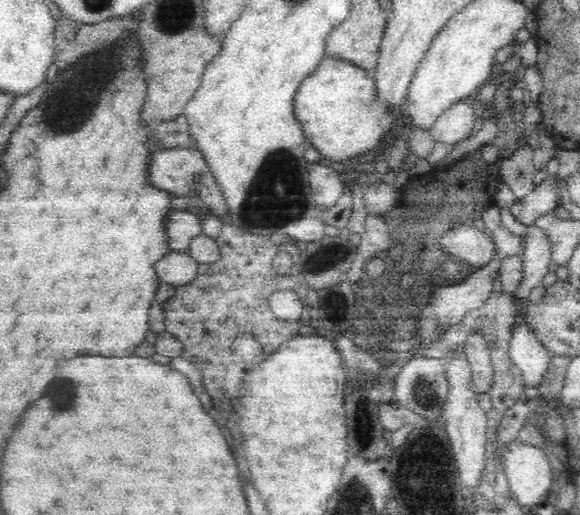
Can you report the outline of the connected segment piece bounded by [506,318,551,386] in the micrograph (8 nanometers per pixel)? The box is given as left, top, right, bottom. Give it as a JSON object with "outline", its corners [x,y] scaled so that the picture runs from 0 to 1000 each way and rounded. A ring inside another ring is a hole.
{"outline":[[[897,617],[884,631],[883,652],[874,672],[876,695],[898,722],[902,740],[909,750],[921,750],[922,742],[938,722],[950,689],[941,683],[934,668],[921,654],[914,637]]]}

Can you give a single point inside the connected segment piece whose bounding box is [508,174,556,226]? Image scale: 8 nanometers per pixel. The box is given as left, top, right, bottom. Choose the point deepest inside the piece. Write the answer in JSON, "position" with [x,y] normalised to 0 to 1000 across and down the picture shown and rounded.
{"position":[907,408]}

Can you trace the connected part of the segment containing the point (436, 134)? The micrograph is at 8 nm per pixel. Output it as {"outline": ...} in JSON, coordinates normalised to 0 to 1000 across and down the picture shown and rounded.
{"outline":[[[809,192],[797,194],[771,210],[741,249],[740,258],[755,278],[779,280],[786,272],[805,270],[819,245],[817,212]]]}

